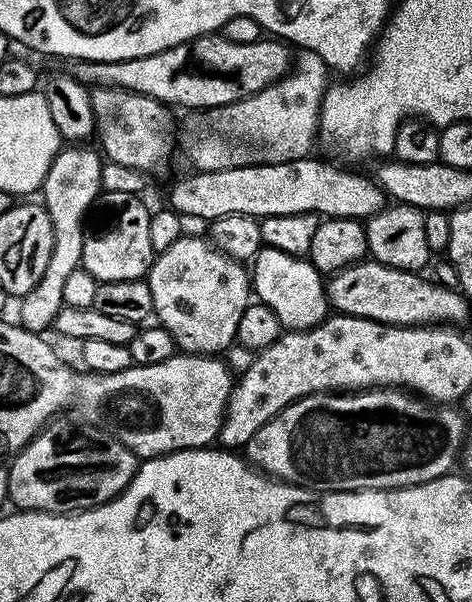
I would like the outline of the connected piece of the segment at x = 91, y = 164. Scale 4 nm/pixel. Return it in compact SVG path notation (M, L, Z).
M64 146L60 153L50 162L50 170L44 179L42 189L42 207L48 211L54 234L54 246L50 254L50 262L46 262L46 274L34 286L34 290L23 293L20 304L19 323L29 332L44 334L55 325L56 315L65 307L62 290L66 286L66 277L74 274L76 268L81 267L82 242L86 217L92 211L92 205L101 195L100 179L104 176L104 168L100 165L102 156L92 146Z

